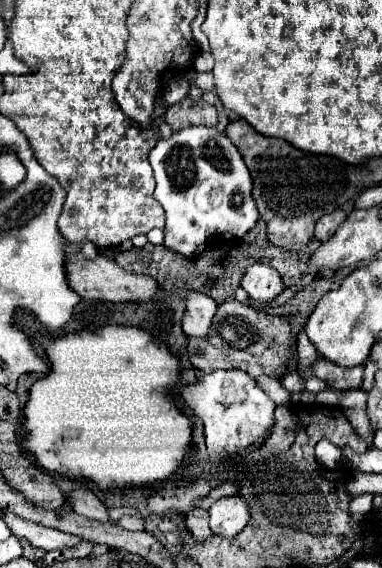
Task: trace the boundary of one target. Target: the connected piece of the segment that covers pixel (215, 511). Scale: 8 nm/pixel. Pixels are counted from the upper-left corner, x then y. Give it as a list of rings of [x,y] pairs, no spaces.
[[[227,496],[211,504],[209,508],[209,528],[215,536],[235,538],[249,522],[247,504],[237,496]]]

